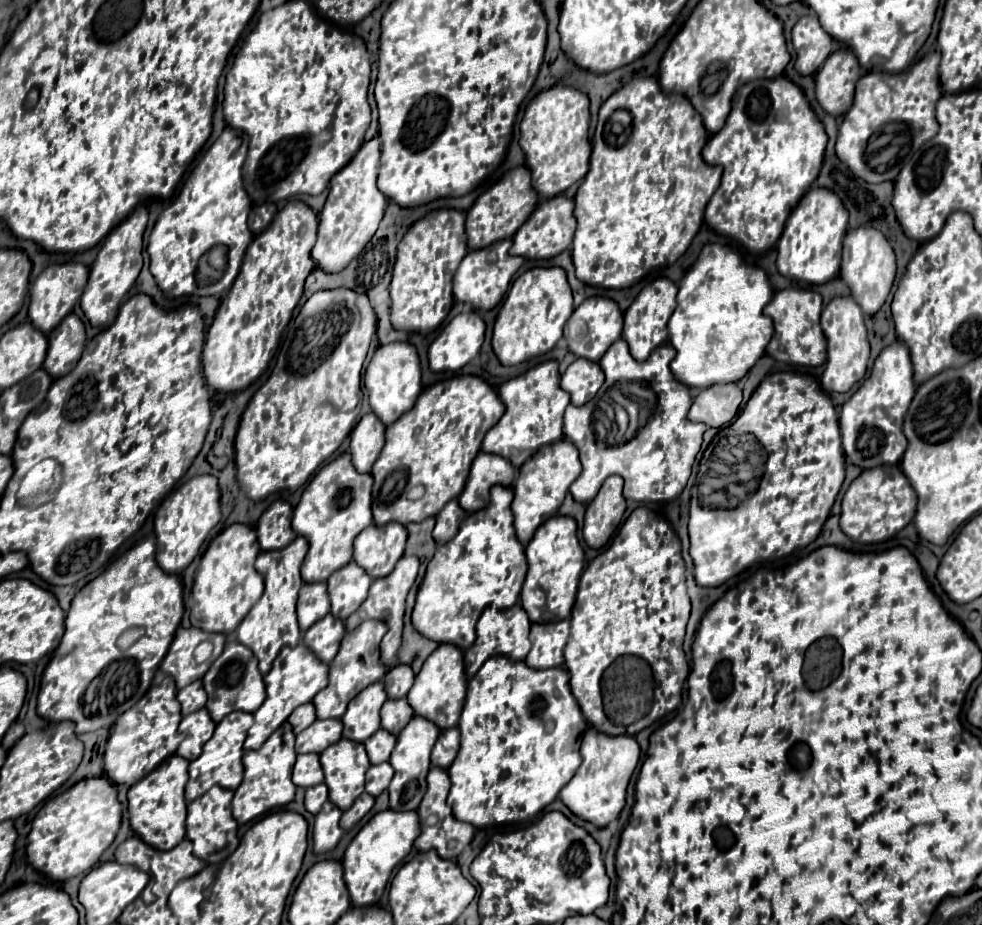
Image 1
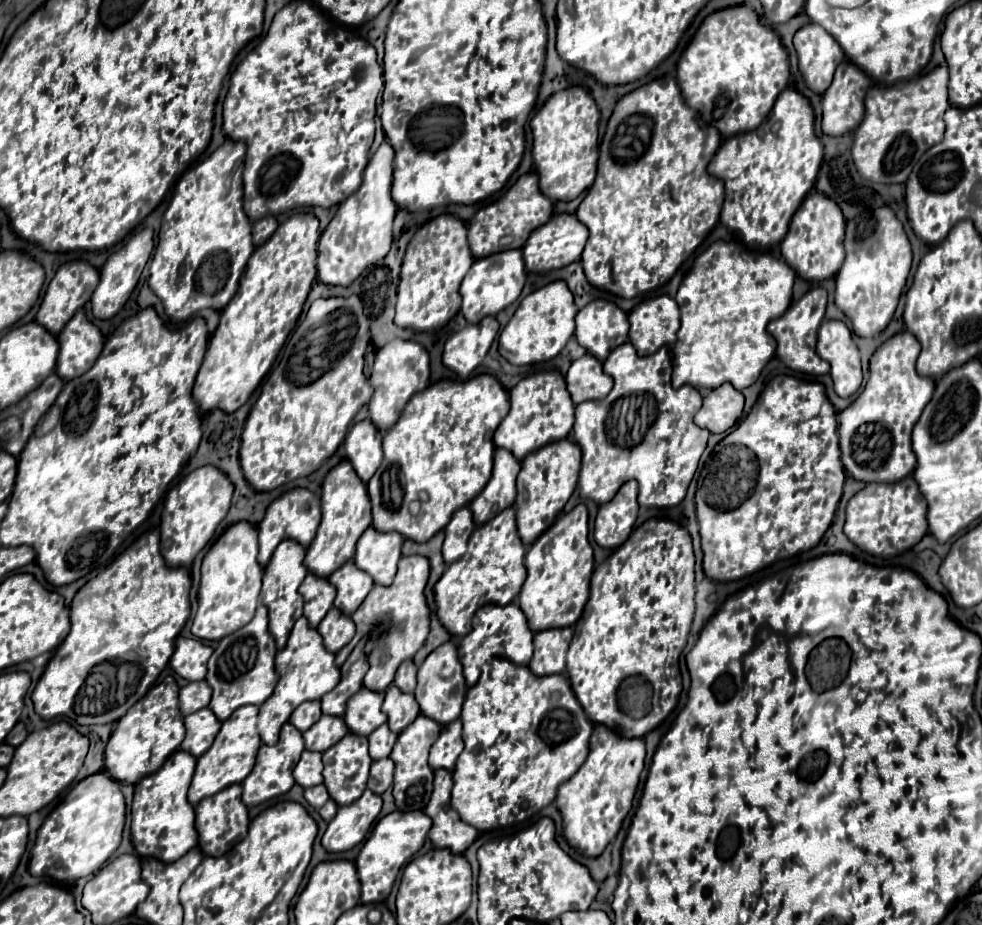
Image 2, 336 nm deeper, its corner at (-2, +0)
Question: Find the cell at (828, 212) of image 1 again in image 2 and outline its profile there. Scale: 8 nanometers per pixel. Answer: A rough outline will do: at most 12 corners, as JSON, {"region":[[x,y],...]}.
{"region":[[831,198],[803,200],[781,256],[803,280],[835,276],[845,218]]}

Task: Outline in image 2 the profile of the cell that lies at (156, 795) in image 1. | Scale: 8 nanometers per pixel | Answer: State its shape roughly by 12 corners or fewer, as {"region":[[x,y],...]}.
{"region":[[177,750],[135,786],[139,856],[171,864],[197,846],[187,790],[195,772]]}

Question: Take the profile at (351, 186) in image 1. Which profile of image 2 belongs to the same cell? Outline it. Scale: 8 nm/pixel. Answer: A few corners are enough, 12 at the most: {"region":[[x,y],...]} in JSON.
{"region":[[383,142],[321,234],[317,278],[349,286],[387,256],[397,206]]}

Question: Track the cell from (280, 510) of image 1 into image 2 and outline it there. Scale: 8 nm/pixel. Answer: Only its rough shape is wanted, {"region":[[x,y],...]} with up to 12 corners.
{"region":[[297,488],[258,524],[261,566],[283,540],[303,548],[321,522],[319,496]]}

